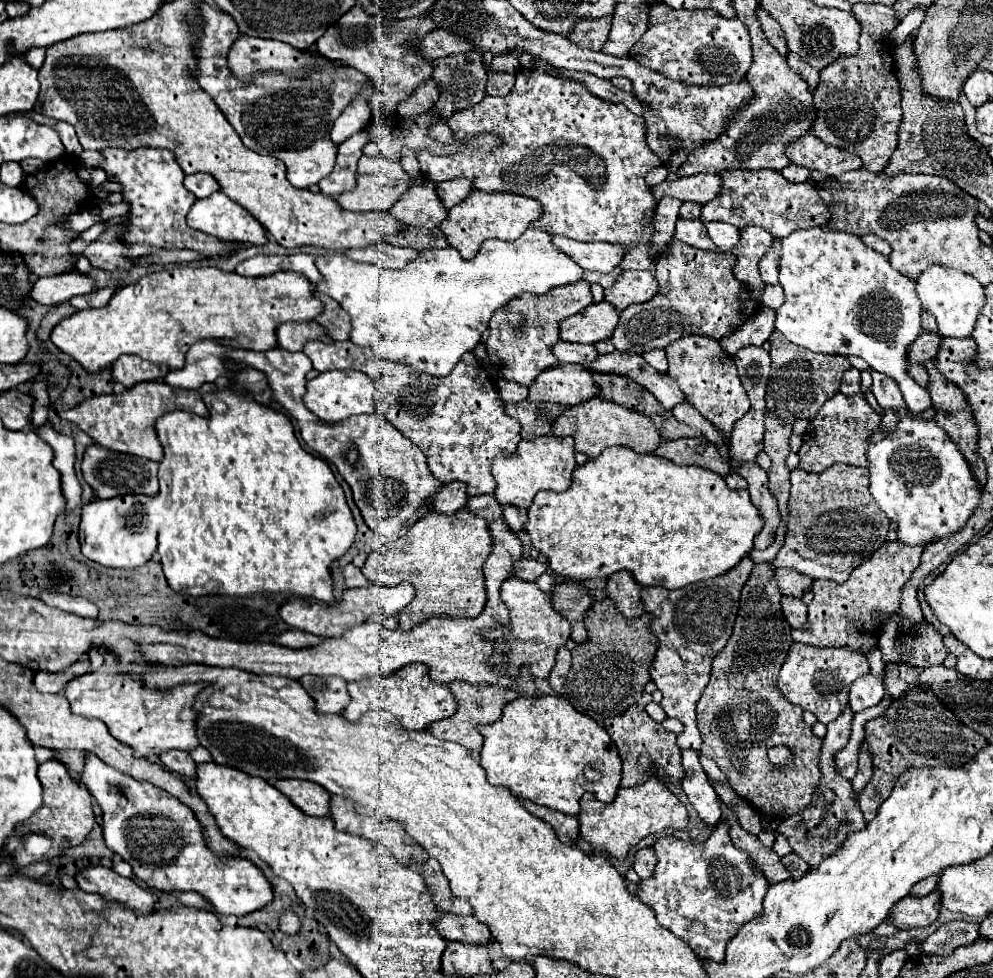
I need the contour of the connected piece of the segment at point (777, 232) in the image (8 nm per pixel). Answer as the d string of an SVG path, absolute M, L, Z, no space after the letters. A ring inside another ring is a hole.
M724 171L720 175L720 195L702 207L702 221L724 221L738 229L758 225L770 231L776 239L784 239L796 229L824 227L830 219L828 207L820 199L816 187L810 181L790 183L780 171Z

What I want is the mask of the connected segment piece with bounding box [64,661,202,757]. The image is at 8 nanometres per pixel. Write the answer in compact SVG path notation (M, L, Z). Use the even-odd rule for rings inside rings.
M104 661L104 665L98 671L68 681L64 697L68 699L72 713L104 721L110 735L118 741L124 741L124 745L130 745L136 757L148 757L152 753L160 755L170 749L192 751L200 745L194 729L196 715L192 711L194 697L200 691L200 687L200 683L180 685L168 695L158 695L140 685L140 681L132 679L130 673L126 675L126 671L120 665Z

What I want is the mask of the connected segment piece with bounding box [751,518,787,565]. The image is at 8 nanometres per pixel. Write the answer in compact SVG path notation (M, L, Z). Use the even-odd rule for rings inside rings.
M781 518L780 525L776 531L775 542L765 550L752 549L751 557L755 565L756 563L760 563L762 561L770 562L775 558L776 554L783 545L786 530L786 524Z

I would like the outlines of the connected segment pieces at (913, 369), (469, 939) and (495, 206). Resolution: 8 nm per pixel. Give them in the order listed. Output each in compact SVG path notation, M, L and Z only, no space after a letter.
M910 365L908 373L920 386L926 387L928 384L929 375L922 365Z
M442 913L434 919L434 929L446 941L460 941L460 943L488 943L490 931L484 923L480 923L474 915L452 915Z
M472 189L468 199L458 203L448 211L448 217L440 223L442 233L446 235L448 243L460 251L464 259L472 259L482 241L496 237L502 241L514 241L518 239L540 215L544 207L534 201L532 197L522 197L516 193L506 193L506 191L496 191L496 193L484 193L478 189Z

